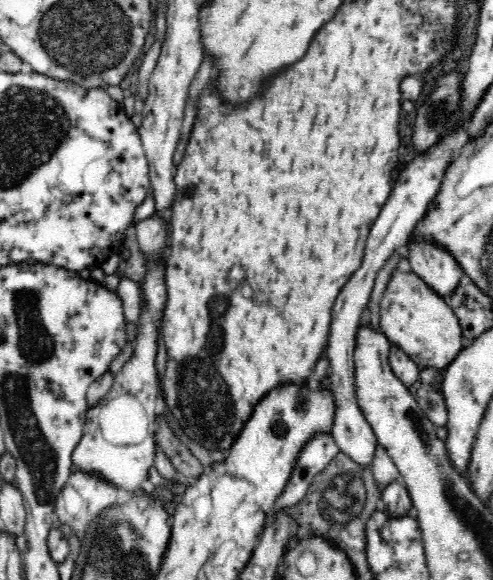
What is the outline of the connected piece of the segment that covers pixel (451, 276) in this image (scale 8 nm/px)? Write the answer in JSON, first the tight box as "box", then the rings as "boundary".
{"box":[404,240,463,298],"boundary":[[[409,240],[408,242],[404,254],[410,262],[410,270],[424,280],[441,298],[451,296],[455,292],[455,288],[459,286],[459,280],[463,274],[462,268],[453,259],[453,255],[428,240]]]}

